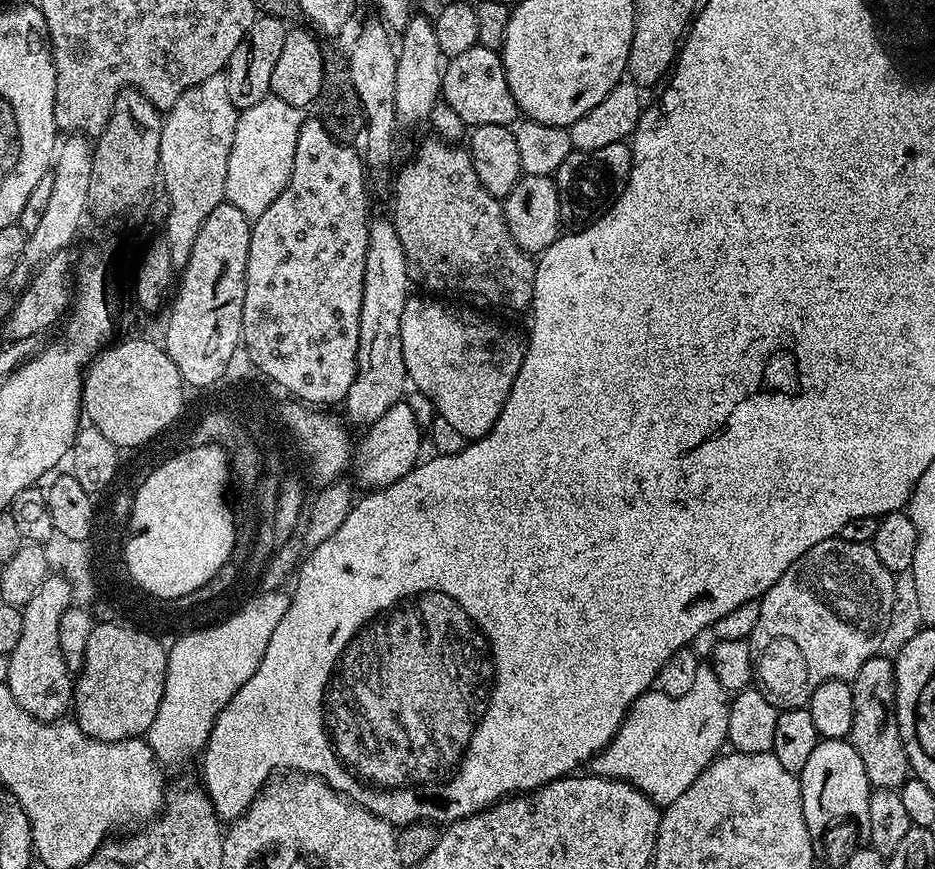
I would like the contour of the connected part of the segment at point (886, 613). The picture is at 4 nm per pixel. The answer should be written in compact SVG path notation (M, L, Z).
M839 538L823 540L818 542L818 546L814 546L806 554L802 554L802 558L794 561L790 570L786 570L786 574L782 574L782 578L778 578L778 582L774 582L774 586L770 586L770 590L766 590L766 594L760 597L760 613L750 637L754 680L765 698L780 710L803 708L823 680L846 680L849 682L853 680L858 674L858 670L862 670L863 664L871 656L875 656L881 651L880 643L884 640L884 631L887 630L888 619L892 616L892 603L896 600L896 584L892 580L895 580L894 573L886 566L882 566L882 562L871 544L846 542Z

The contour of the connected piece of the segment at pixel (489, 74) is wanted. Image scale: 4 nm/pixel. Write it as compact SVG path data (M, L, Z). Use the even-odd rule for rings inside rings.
M475 44L470 50L466 50L462 54L451 57L444 65L444 75L442 76L442 86L440 87L442 93L443 103L450 106L450 110L454 110L454 114L458 114L458 118L462 118L462 122L466 126L471 126L472 128L477 128L478 126L502 126L503 124L512 126L517 123L518 120L518 109L516 103L514 102L514 94L510 94L510 82L506 82L506 70L504 69L504 61L502 59L501 53L494 48L484 48L482 45Z

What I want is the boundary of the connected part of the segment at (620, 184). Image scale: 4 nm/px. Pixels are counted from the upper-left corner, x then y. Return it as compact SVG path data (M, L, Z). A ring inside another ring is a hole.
M627 143L602 146L602 150L593 152L578 152L573 150L562 162L562 166L556 171L554 177L558 190L558 202L560 203L561 221L572 223L572 226L587 226L593 223L599 216L606 214L614 206L614 202L622 194L622 190L628 181L628 175L632 169L632 150Z

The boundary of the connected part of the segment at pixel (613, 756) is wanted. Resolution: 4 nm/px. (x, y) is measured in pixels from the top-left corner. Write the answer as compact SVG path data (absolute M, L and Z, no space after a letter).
M700 666L694 686L681 697L649 690L634 701L614 738L593 756L590 768L595 775L627 780L658 806L667 806L686 794L690 786L721 755L728 739L730 692L718 680L711 666Z

